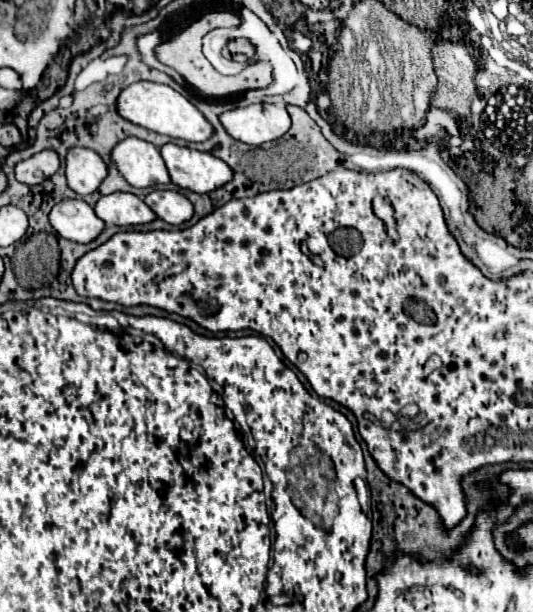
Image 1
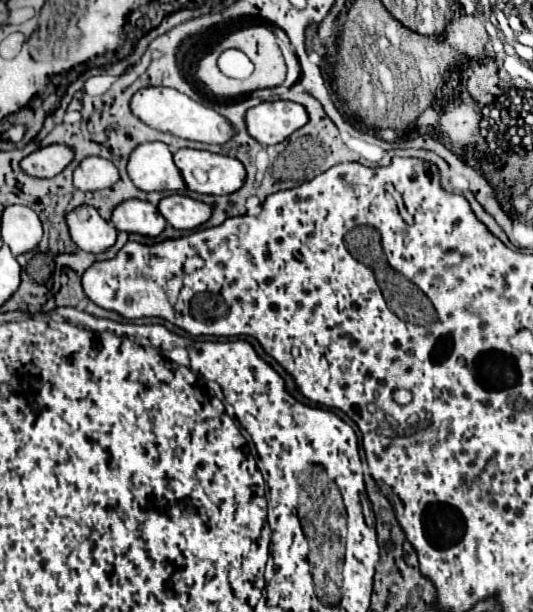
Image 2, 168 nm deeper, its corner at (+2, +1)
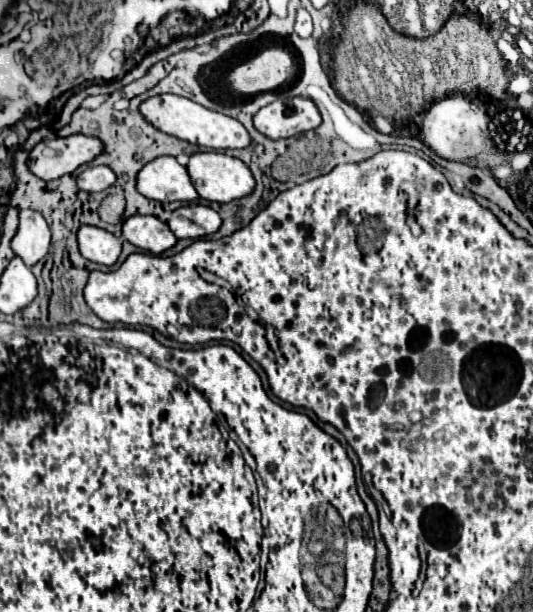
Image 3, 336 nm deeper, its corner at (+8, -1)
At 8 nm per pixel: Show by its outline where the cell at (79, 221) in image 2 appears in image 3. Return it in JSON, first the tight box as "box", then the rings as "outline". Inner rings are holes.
{"box":[78,225,122,267],"outline":[[[90,225],[80,227],[78,245],[80,245],[80,253],[88,261],[108,265],[108,267],[118,261],[120,251],[122,251],[122,243],[118,237],[114,237],[112,233],[104,229],[90,227]]]}

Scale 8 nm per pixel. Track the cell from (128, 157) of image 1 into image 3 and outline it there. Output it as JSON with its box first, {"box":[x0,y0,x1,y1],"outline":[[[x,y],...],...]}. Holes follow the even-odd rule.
{"box":[138,157,198,203],"outline":[[[158,157],[156,161],[144,165],[144,169],[138,173],[138,191],[144,197],[160,203],[188,203],[198,199],[198,191],[194,189],[186,167],[174,157]]]}

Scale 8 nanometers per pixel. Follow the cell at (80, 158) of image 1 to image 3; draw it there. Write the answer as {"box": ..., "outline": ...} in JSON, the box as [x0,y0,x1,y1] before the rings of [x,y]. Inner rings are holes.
{"box":[78,165,116,193],"outline":[[[90,165],[88,169],[84,169],[80,175],[78,175],[78,187],[82,191],[88,191],[88,193],[98,193],[98,191],[104,191],[108,187],[112,187],[116,183],[116,175],[110,167],[94,167]]]}

